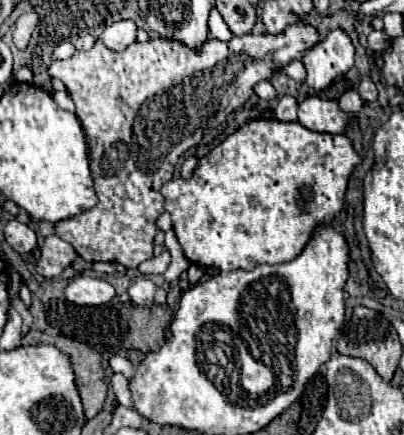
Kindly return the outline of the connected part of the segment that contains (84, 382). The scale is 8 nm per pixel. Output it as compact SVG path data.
M40 330L28 332L22 338L22 344L54 344L74 362L74 372L78 378L78 390L82 394L86 418L94 418L106 402L108 386L104 382L104 358L100 352L90 348L84 342L66 338L66 336L48 336Z

